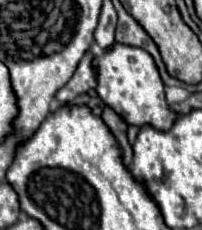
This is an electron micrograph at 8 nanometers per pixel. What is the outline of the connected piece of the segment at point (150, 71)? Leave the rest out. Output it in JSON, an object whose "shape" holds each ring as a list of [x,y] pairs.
{"shape":[[[115,43],[111,51],[95,57],[93,63],[97,67],[99,97],[117,115],[121,115],[127,125],[151,125],[159,131],[169,131],[169,127],[173,127],[173,119],[177,119],[177,113],[165,101],[161,77],[157,73],[153,57],[147,51]]]}

